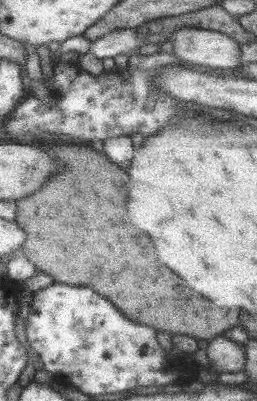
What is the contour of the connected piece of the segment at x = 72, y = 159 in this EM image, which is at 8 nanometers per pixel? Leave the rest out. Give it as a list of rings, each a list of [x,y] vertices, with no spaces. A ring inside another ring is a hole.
[[[64,135],[52,137],[50,144],[48,142],[32,143],[36,146],[42,144],[40,148],[56,158],[62,166],[62,170],[54,174],[52,178],[48,178],[48,182],[44,182],[44,186],[40,186],[36,194],[21,198],[20,202],[16,201],[18,204],[16,220],[28,232],[28,240],[22,244],[19,253],[32,260],[32,265],[37,270],[51,276],[54,282],[68,286],[88,286],[91,290],[96,290],[98,294],[106,296],[126,318],[140,322],[140,324],[148,324],[154,330],[168,330],[168,332],[193,336],[196,340],[210,340],[222,334],[226,329],[238,325],[240,322],[238,310],[234,310],[234,316],[232,316],[232,310],[224,310],[224,308],[218,310],[216,306],[212,306],[210,300],[192,292],[178,276],[174,276],[168,268],[156,262],[156,250],[152,250],[152,242],[144,238],[140,230],[132,230],[132,226],[124,222],[124,202],[126,202],[126,190],[122,184],[124,172],[118,166],[114,166],[103,152],[96,152],[85,146],[84,142],[72,140]],[[132,298],[136,300],[134,308],[130,304]],[[148,308],[152,312],[152,318],[148,318],[146,314]]]

